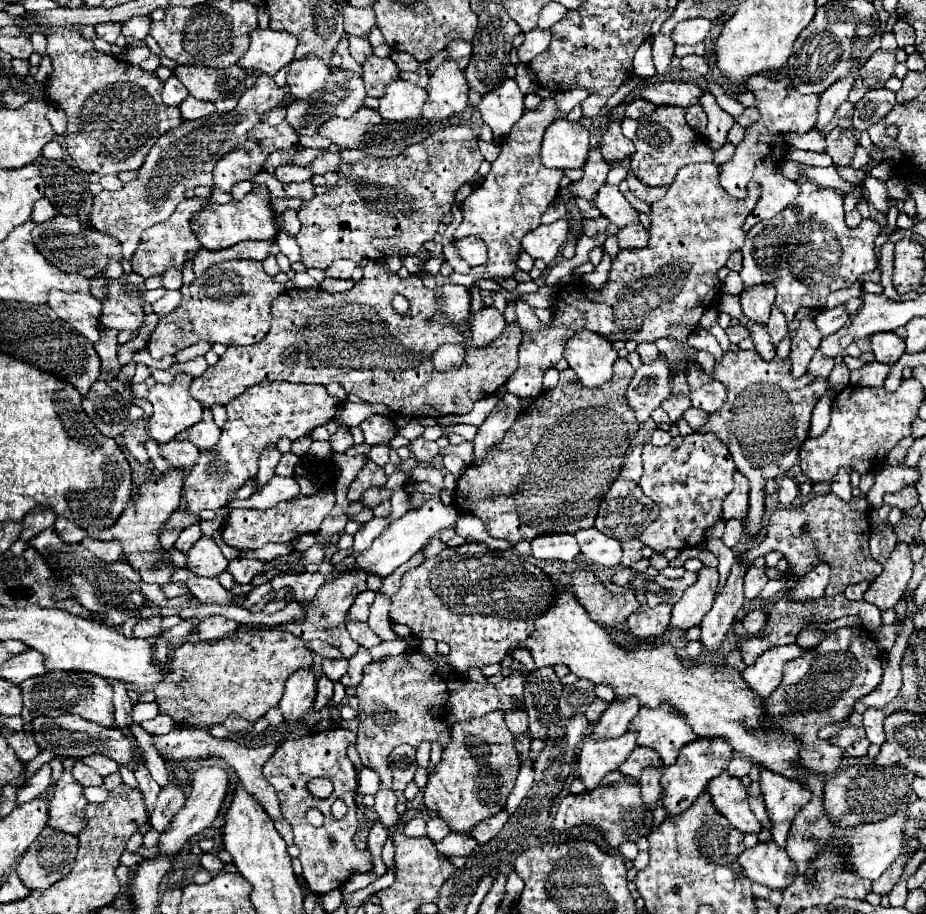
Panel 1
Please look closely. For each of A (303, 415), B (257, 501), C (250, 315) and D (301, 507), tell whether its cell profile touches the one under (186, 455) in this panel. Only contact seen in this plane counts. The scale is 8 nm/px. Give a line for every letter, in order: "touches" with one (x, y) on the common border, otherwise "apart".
A: touches (195, 462)
B: apart
C: apart
D: apart

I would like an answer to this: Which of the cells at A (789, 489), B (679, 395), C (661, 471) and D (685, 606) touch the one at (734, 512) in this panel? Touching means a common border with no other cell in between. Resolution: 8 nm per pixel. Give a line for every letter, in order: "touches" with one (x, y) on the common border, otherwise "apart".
A: apart
B: apart
C: touches (727, 494)
D: apart

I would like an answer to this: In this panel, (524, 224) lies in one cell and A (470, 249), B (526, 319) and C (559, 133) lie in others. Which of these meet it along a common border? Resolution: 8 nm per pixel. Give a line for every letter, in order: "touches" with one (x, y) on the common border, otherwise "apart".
A: touches (480, 240)
B: apart
C: touches (539, 149)

